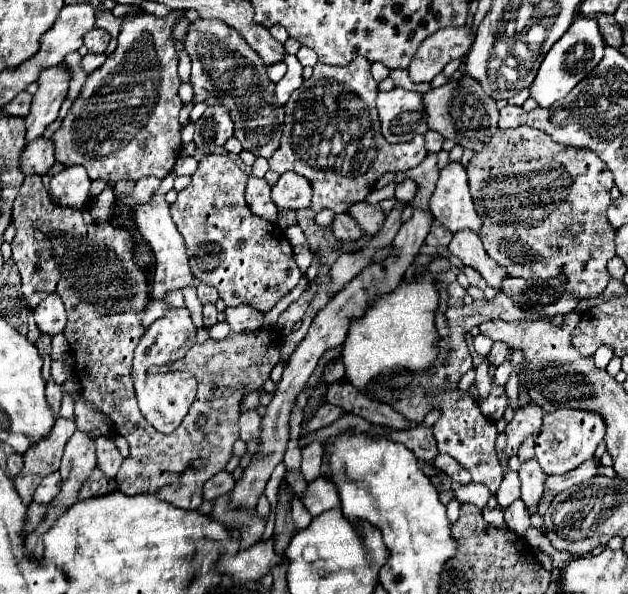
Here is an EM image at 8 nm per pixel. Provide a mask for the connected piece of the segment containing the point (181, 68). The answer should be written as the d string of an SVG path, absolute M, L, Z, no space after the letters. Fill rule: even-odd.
M180 49L178 51L178 75L180 75L182 83L190 81L190 67L192 67L192 63L190 63L188 53L184 49Z

